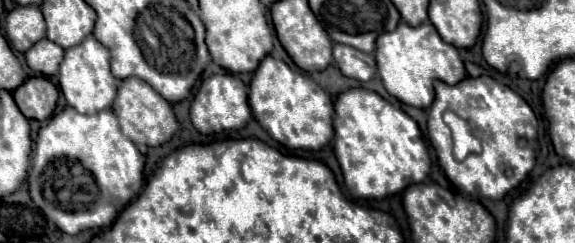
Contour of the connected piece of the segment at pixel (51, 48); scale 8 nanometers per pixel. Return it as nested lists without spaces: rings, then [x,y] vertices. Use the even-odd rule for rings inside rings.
[[[40,39],[32,49],[26,51],[26,63],[32,71],[52,77],[58,73],[60,61],[64,59],[64,49],[50,39]]]

